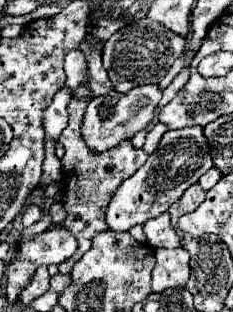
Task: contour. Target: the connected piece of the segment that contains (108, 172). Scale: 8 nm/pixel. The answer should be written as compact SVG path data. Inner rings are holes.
M78 98L70 100L70 104L68 104L68 112L70 112L68 126L64 128L64 132L60 136L60 144L66 150L66 154L62 158L62 170L64 170L62 190L64 190L64 208L68 212L68 216L64 220L64 226L78 240L76 254L70 260L66 260L64 264L60 264L60 272L62 274L70 274L72 266L78 262L78 258L82 258L82 254L86 250L90 250L92 238L98 232L108 230L104 216L106 216L106 206L108 206L114 190L120 186L120 182L130 178L148 158L148 154L144 150L132 148L130 142L122 142L118 148L112 148L112 150L102 152L102 154L92 154L88 150L86 142L82 140L82 134L80 134L80 124L82 124L82 116L84 116L86 104L88 104L86 100L78 100ZM74 224L78 224L78 226L74 226Z

